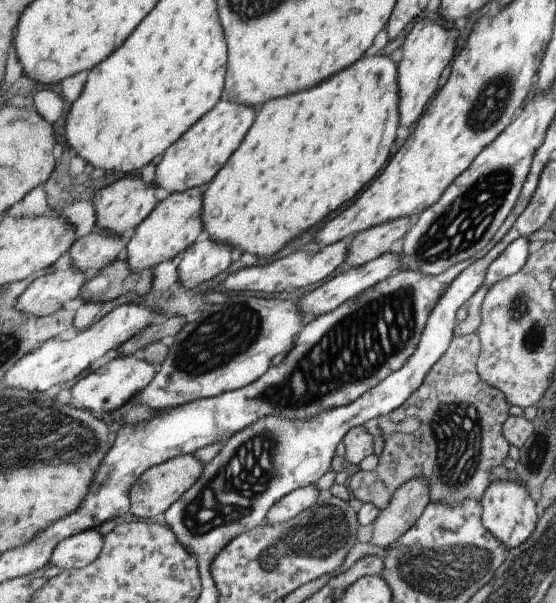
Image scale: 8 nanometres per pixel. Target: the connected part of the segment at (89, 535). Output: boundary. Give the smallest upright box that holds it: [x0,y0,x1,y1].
[52,529,104,570]

